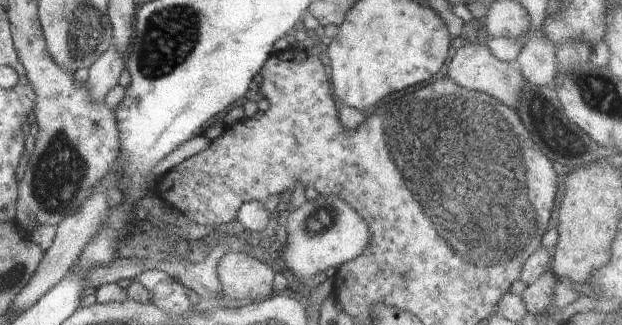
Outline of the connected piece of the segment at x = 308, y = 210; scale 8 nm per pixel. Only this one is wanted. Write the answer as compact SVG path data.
M319 195L313 202L307 201L292 211L287 219L286 231L286 243L273 251L283 267L287 267L301 280L301 287L313 283L314 276L329 266L337 268L344 262L353 260L369 244L367 224L351 206L335 196L321 198Z

